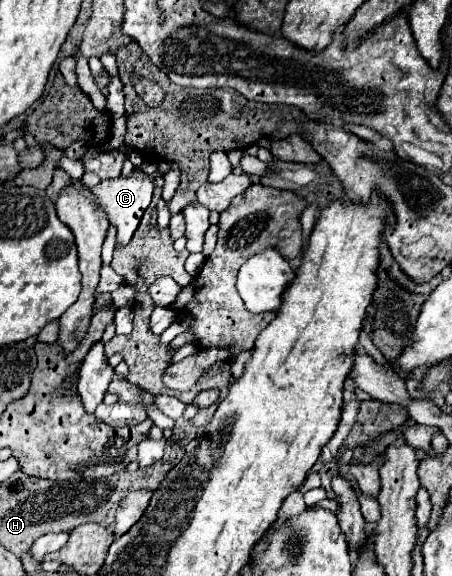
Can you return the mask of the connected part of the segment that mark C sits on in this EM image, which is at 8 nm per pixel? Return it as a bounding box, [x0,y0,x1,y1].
[90,176,154,246]

